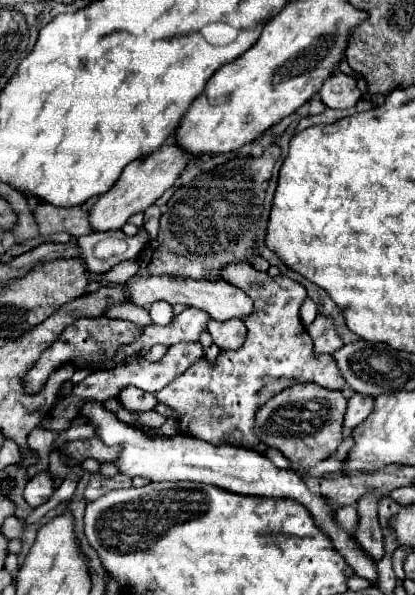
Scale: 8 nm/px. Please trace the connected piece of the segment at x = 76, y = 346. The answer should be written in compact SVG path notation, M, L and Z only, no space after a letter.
M106 316L80 318L62 332L62 336L54 342L54 346L50 346L50 350L46 350L40 356L38 364L26 374L26 392L30 392L30 394L38 393L50 376L50 372L64 362L72 362L76 368L82 368L84 364L100 366L100 368L112 368L110 358L118 350L118 346L122 346L126 342L134 342L138 336L140 336L138 326L128 322L128 320L112 320L112 318L106 318Z

